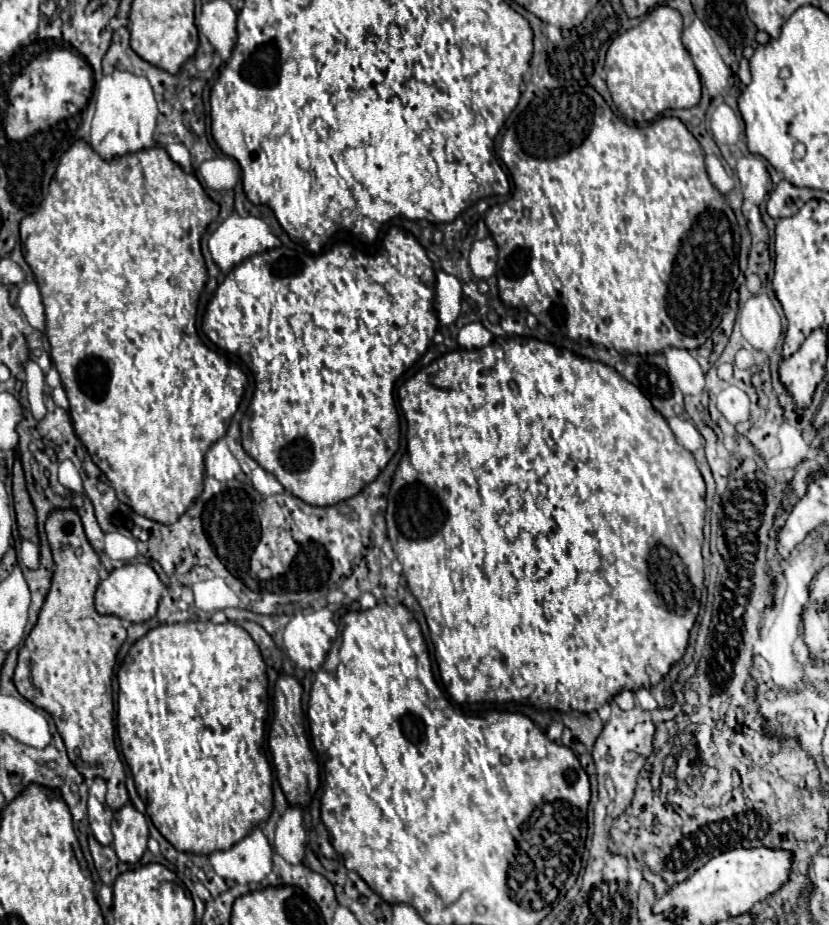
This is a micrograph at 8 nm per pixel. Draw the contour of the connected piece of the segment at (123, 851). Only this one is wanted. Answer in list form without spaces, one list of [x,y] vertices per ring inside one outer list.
[[[130,803],[114,813],[112,821],[114,841],[112,847],[120,861],[138,863],[142,853],[146,851],[148,839],[148,823],[140,811],[136,811]]]

